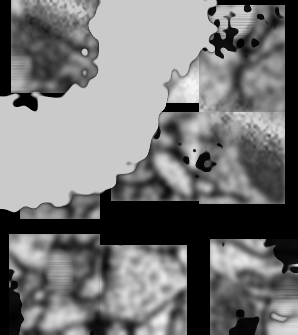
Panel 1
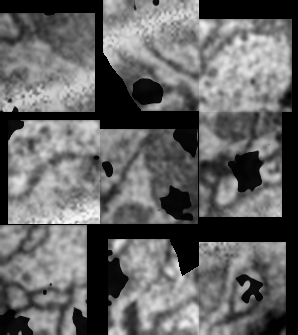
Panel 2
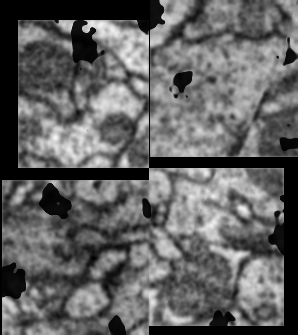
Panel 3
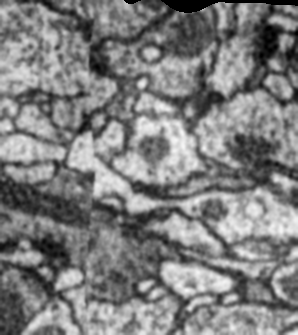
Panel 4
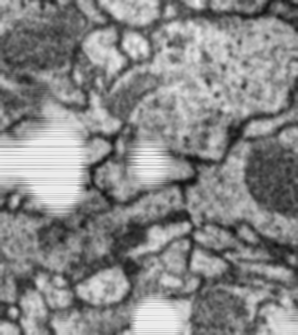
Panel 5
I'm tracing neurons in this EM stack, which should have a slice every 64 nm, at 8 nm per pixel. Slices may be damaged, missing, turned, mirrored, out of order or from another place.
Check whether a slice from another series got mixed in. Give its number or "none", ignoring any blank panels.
4

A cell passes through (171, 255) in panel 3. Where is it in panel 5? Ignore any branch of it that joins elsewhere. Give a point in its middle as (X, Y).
(211, 266)

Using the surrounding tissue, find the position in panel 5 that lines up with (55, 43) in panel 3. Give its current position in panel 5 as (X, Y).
(55, 19)

